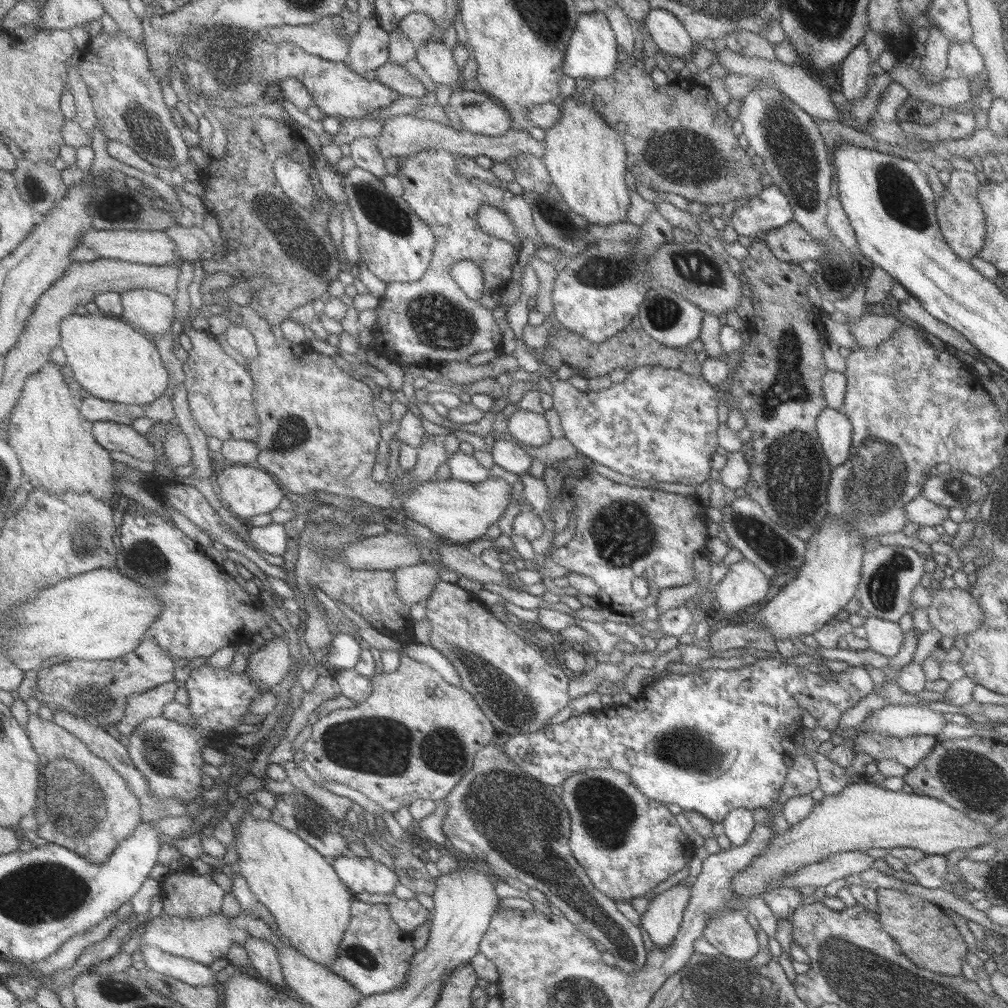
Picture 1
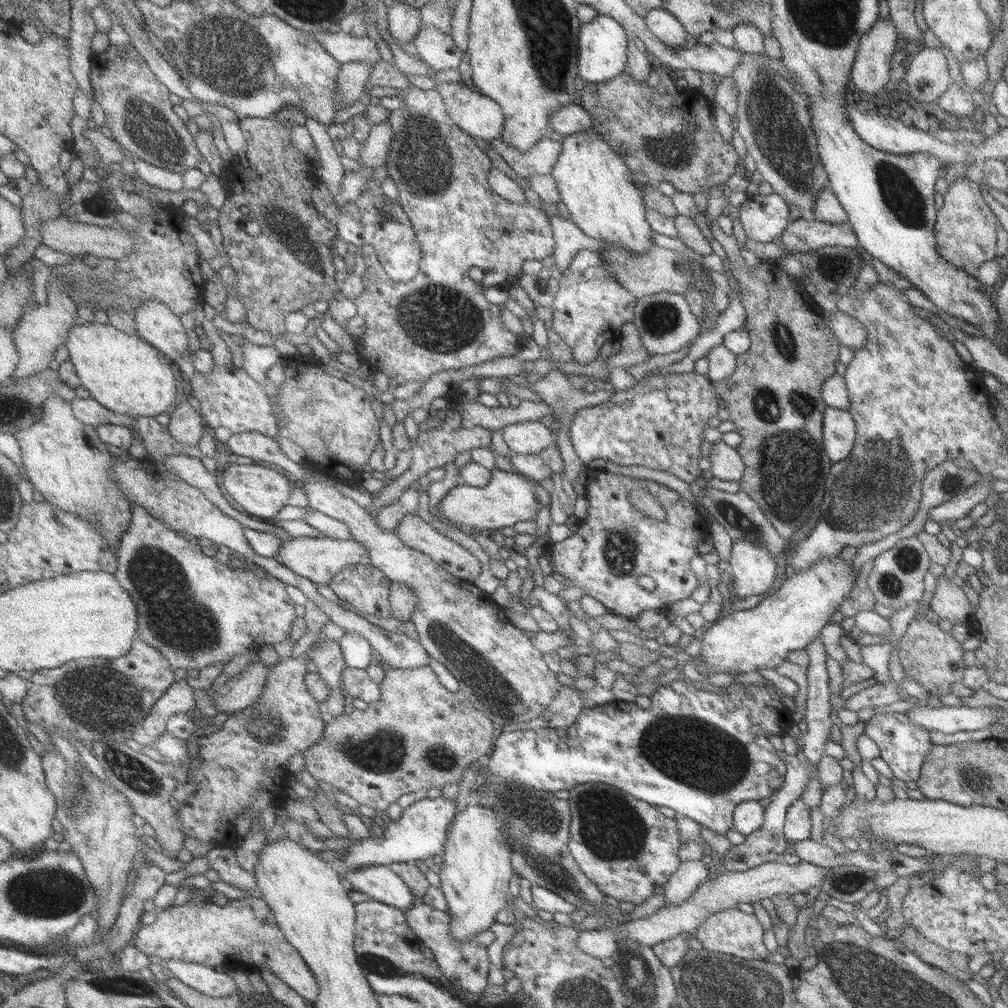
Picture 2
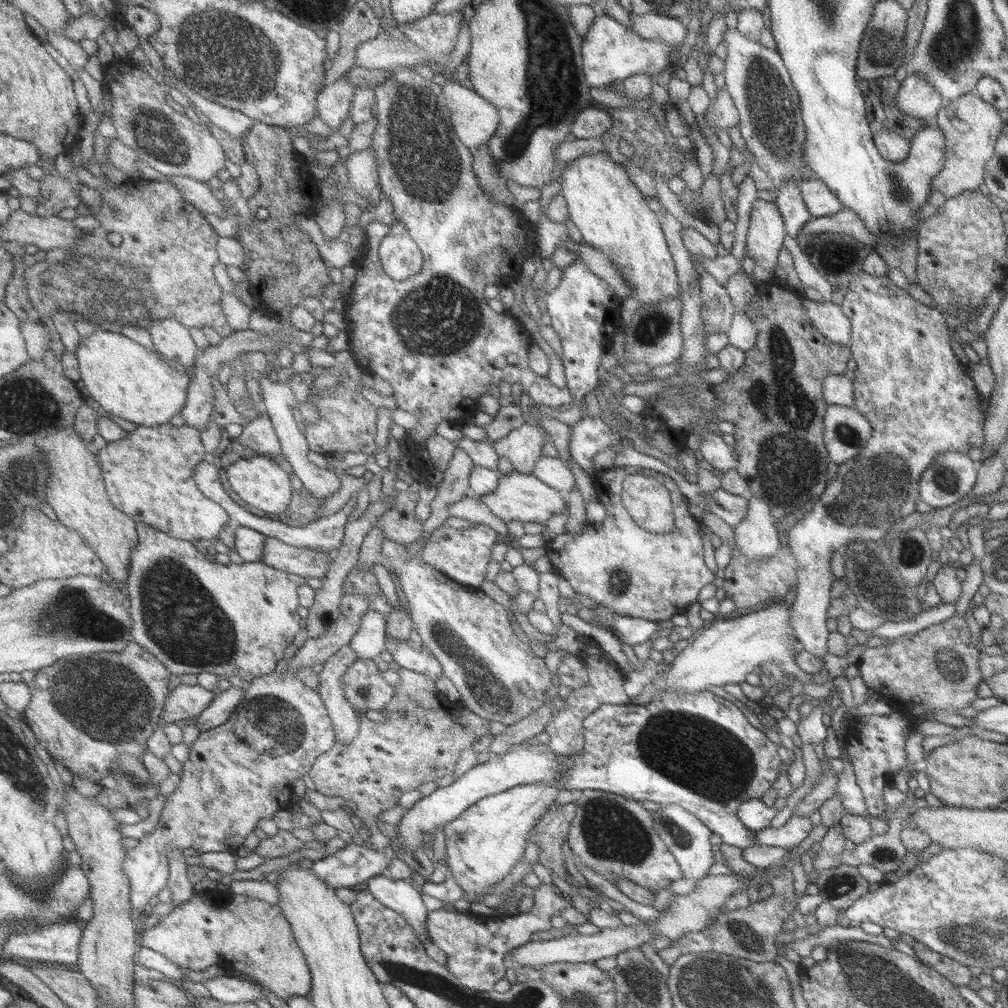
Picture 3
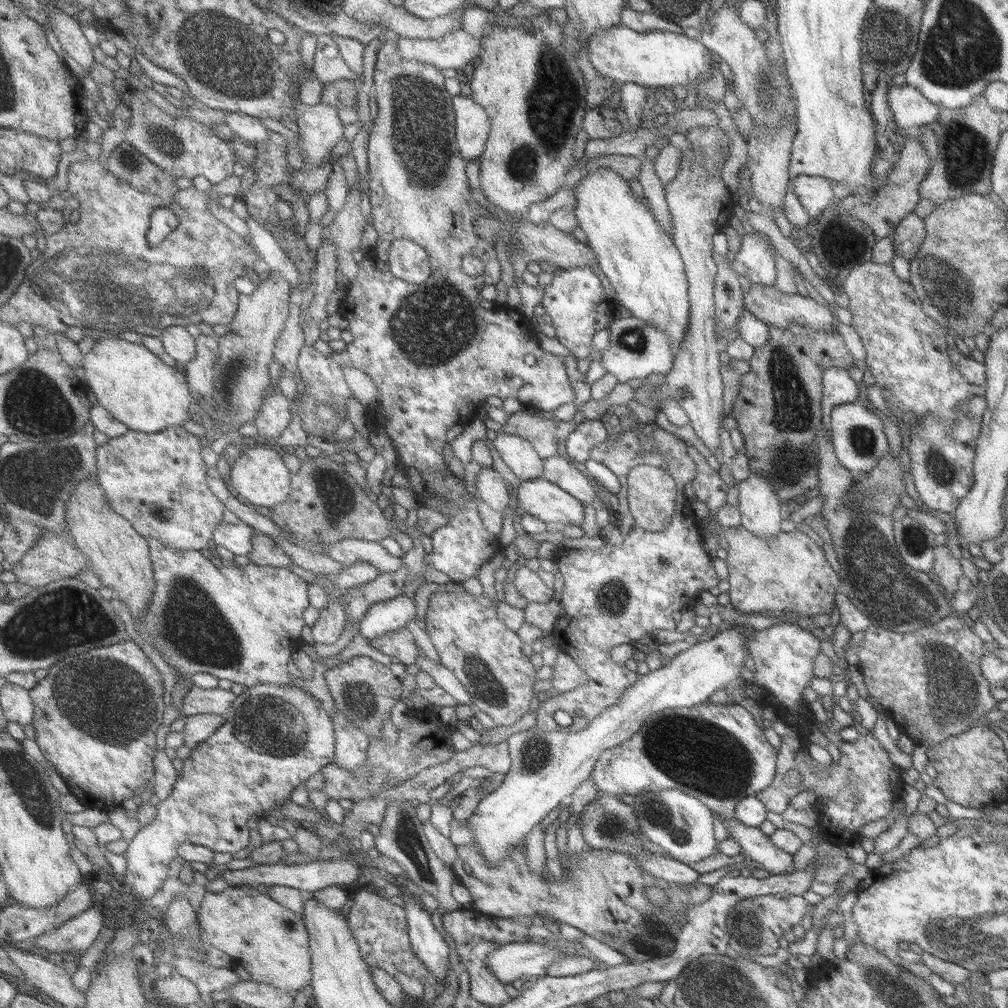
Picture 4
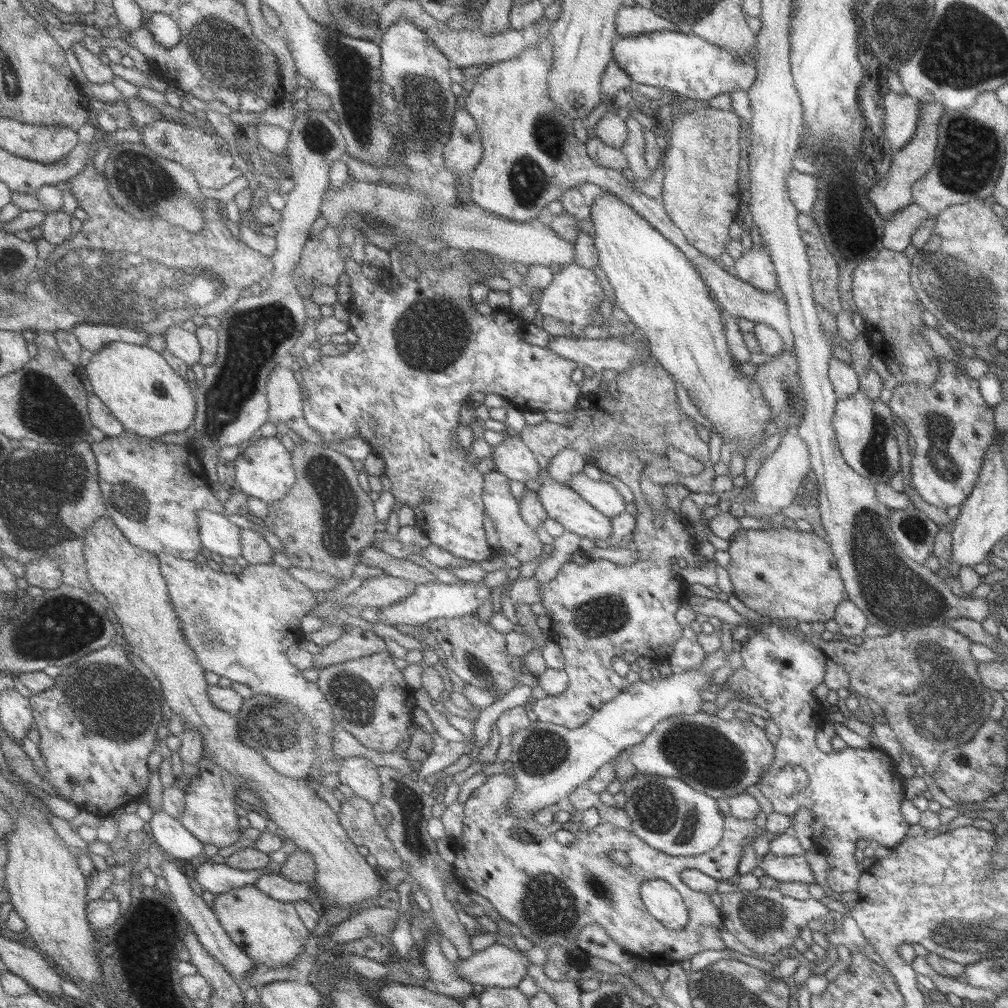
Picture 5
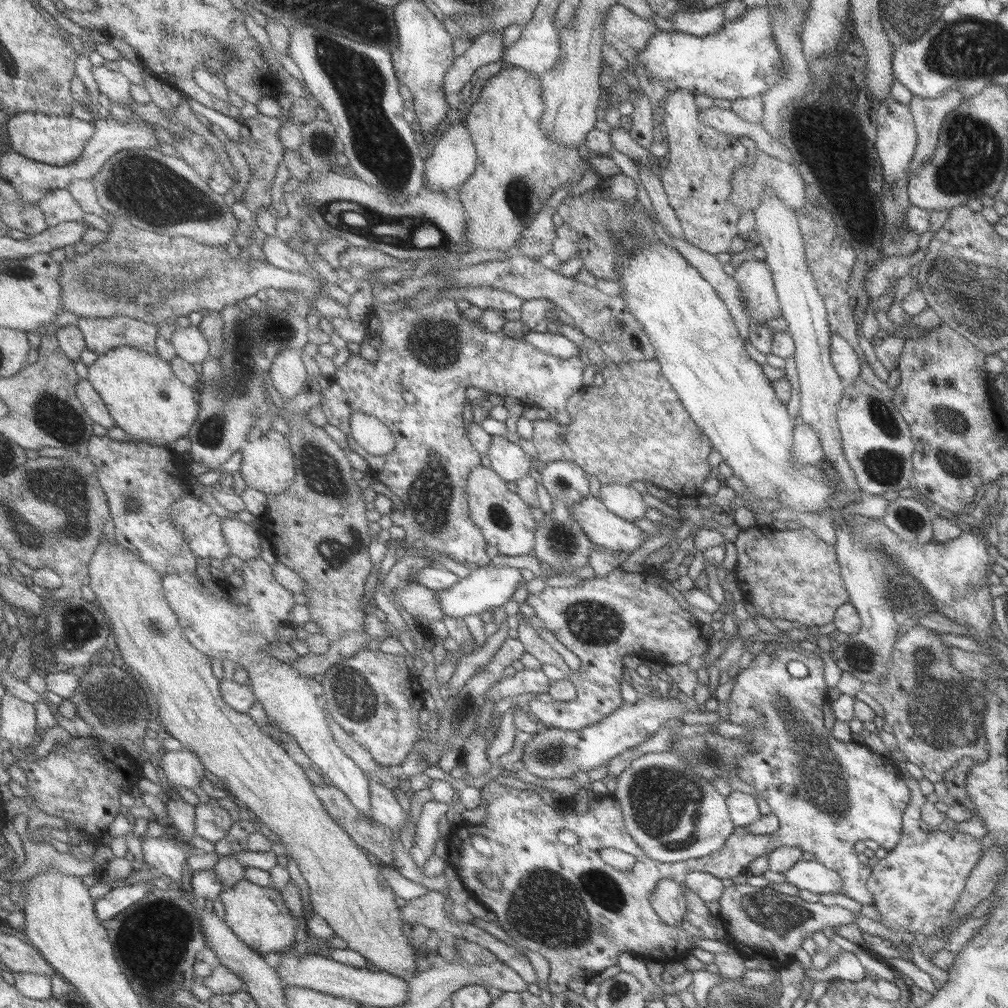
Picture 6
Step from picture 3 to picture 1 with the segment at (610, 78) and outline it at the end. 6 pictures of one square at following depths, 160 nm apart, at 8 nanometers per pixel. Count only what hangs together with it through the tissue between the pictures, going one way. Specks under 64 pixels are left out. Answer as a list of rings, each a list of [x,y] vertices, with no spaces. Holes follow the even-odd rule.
[[[598,11],[580,14],[577,28],[568,43],[568,52],[564,62],[566,75],[573,79],[601,80],[617,69],[619,45],[606,16]]]

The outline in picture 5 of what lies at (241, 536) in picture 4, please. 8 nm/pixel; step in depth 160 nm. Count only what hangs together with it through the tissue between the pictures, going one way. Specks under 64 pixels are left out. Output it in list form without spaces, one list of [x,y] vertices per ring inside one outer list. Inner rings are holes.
[[[200,510],[196,512],[202,548],[230,559],[242,556],[240,526],[223,513]]]

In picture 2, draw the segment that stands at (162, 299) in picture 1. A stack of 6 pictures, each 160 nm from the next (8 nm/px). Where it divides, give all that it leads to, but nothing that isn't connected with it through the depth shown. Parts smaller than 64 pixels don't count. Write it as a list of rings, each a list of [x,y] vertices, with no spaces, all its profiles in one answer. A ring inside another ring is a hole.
[[[148,300],[133,316],[141,339],[157,348],[173,364],[185,357],[189,348],[187,329],[168,306]]]

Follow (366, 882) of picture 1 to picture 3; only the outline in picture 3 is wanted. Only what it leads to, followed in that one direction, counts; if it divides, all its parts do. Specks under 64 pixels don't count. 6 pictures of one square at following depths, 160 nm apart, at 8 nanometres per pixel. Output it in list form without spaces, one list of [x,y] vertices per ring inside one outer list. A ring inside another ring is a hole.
[[[387,873],[369,879],[364,887],[385,903],[385,906],[404,915],[421,940],[431,941],[428,935],[430,912],[423,905],[422,891],[413,888],[411,883],[405,880],[391,878]]]

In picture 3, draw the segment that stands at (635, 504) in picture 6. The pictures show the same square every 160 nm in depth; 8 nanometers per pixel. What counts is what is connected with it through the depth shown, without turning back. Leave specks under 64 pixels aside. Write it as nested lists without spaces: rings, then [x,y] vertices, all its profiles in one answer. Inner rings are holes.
[[[541,457],[537,461],[533,475],[540,478],[541,482],[547,486],[551,486],[565,495],[572,492],[573,488],[578,488],[577,482],[574,482],[574,472],[561,458]]]

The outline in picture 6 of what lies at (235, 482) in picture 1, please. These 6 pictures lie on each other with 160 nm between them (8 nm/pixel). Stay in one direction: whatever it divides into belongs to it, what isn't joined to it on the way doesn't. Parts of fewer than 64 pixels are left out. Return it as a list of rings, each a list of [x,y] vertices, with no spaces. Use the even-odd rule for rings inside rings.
[[[273,428],[254,441],[249,442],[241,450],[242,461],[240,472],[247,487],[255,488],[268,497],[283,494],[296,480],[296,458],[287,435]]]

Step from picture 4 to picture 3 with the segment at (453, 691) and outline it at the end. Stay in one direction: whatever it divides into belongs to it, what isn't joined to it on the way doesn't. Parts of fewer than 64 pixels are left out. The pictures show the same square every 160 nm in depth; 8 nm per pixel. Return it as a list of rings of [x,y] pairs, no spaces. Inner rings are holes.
[[[412,637],[401,642],[388,638],[385,651],[391,654],[399,666],[415,673],[425,674],[433,681],[443,675],[442,664],[420,639]]]

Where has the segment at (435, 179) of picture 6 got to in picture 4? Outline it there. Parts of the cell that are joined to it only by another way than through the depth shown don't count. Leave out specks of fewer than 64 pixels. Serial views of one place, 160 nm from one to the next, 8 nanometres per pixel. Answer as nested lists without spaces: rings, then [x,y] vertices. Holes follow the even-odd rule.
[[[454,96],[456,143],[460,155],[471,162],[484,153],[491,132],[488,112],[470,96]]]

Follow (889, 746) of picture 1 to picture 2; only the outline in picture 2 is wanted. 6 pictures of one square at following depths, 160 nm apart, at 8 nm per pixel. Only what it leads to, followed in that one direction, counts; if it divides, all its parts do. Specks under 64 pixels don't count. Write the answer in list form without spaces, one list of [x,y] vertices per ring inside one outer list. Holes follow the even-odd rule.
[[[897,712],[875,713],[864,724],[863,734],[877,745],[879,758],[887,764],[888,771],[891,770],[893,777],[902,781],[917,780],[923,758],[925,758],[929,746],[933,746],[929,740],[929,732],[925,728],[909,722],[905,714]]]

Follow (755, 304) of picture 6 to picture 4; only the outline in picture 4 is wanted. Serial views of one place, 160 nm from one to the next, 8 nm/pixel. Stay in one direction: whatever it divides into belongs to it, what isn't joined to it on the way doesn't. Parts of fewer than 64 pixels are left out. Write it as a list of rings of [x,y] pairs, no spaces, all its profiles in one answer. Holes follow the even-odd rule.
[[[745,234],[742,236],[739,251],[733,255],[730,268],[737,276],[743,276],[750,284],[773,286],[775,281],[773,250],[767,236]]]

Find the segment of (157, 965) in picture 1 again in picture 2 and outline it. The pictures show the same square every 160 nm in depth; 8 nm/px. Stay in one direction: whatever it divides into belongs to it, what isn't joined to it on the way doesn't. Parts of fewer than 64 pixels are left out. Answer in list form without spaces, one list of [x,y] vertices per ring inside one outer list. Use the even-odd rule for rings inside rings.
[[[162,960],[162,966],[181,982],[213,998],[225,998],[240,992],[231,976],[221,974],[212,967],[175,960]]]

